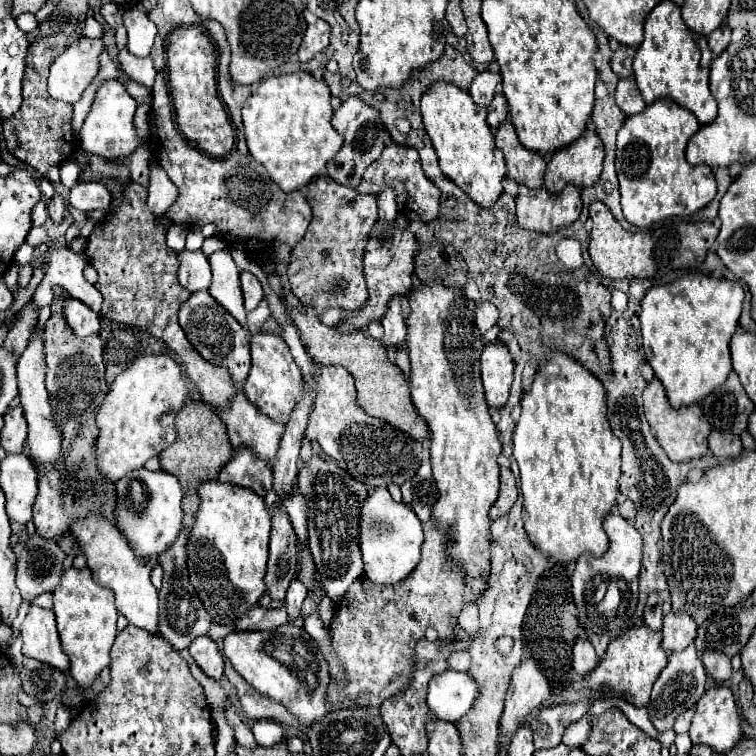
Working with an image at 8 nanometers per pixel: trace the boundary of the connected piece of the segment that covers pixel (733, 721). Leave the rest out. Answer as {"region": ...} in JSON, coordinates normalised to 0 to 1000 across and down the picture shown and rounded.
{"region":[[[940,907],[922,929],[911,974],[917,984],[935,984],[948,995],[964,995],[983,976],[980,947],[964,907]]]}

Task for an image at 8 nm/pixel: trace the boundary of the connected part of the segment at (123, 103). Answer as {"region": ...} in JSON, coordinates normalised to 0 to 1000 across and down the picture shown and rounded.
{"region":[[[155,106],[136,108],[128,119],[120,148],[115,151],[115,156],[110,161],[107,196],[120,204],[136,206],[139,212],[173,206],[184,193],[194,190],[194,185],[179,172],[179,164],[176,164],[179,146],[181,146],[181,135],[173,130],[173,124],[168,122],[168,116],[160,108],[155,108]]]}

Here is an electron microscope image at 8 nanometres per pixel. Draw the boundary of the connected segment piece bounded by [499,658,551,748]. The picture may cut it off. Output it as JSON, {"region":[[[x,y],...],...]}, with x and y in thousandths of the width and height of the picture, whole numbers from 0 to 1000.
{"region":[[[705,870],[689,873],[679,886],[673,915],[668,923],[668,942],[663,947],[663,989],[673,987],[673,979],[684,960],[692,960],[697,947],[710,939],[729,921],[726,899],[721,889],[705,876]]]}

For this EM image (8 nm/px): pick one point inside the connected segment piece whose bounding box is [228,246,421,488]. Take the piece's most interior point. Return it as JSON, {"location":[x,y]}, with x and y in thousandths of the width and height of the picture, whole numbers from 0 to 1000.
{"location":[492,597]}

